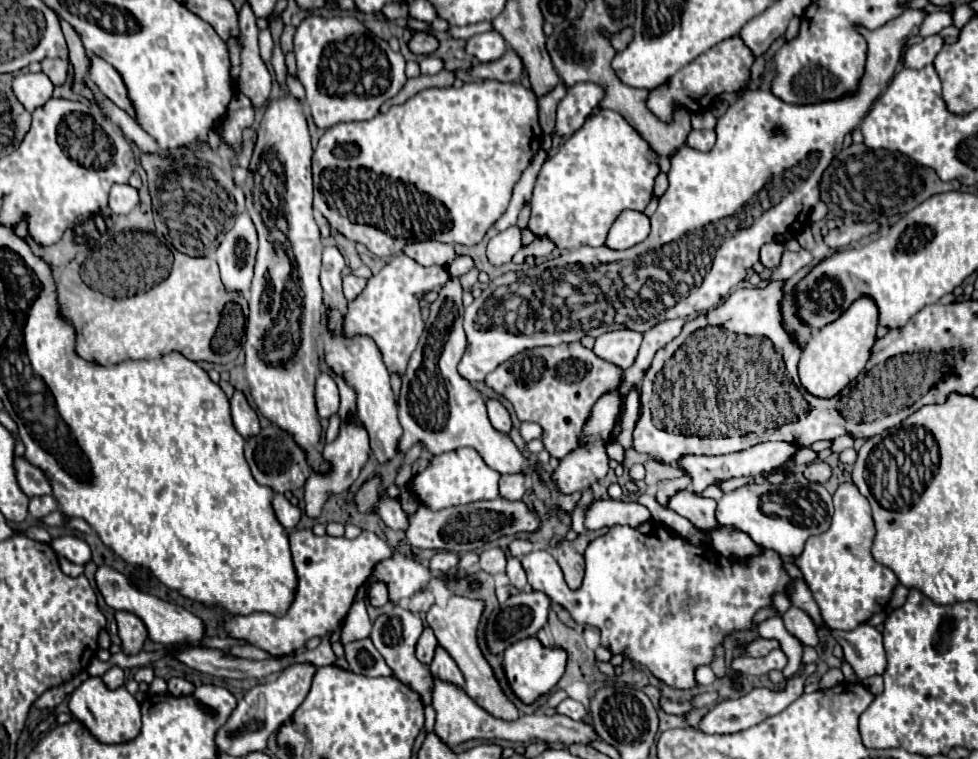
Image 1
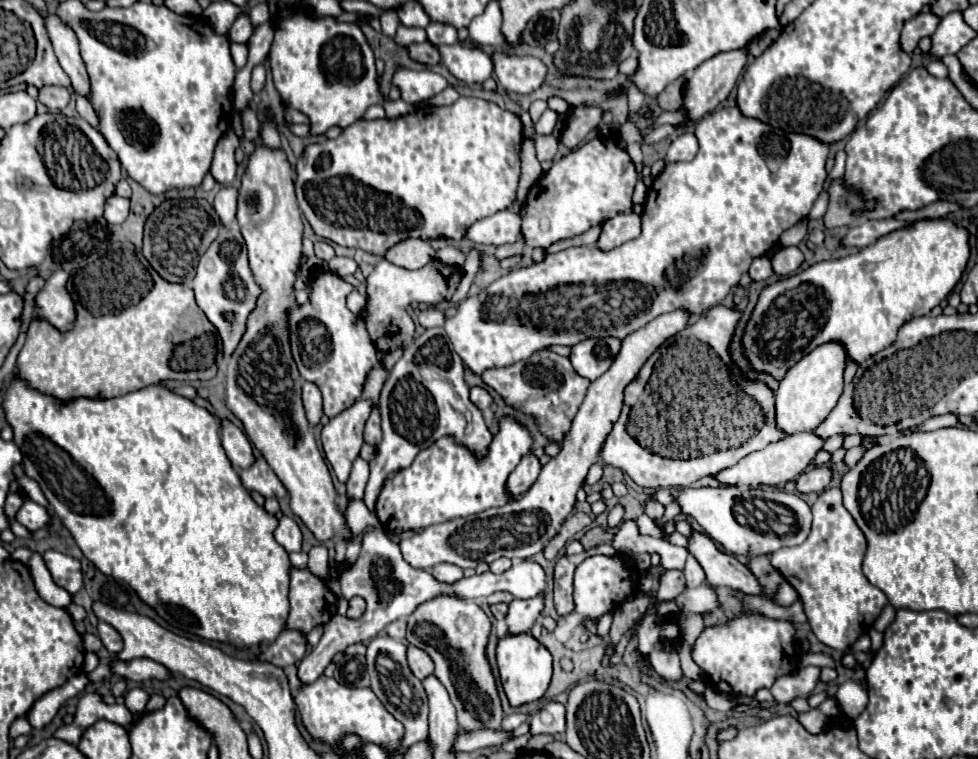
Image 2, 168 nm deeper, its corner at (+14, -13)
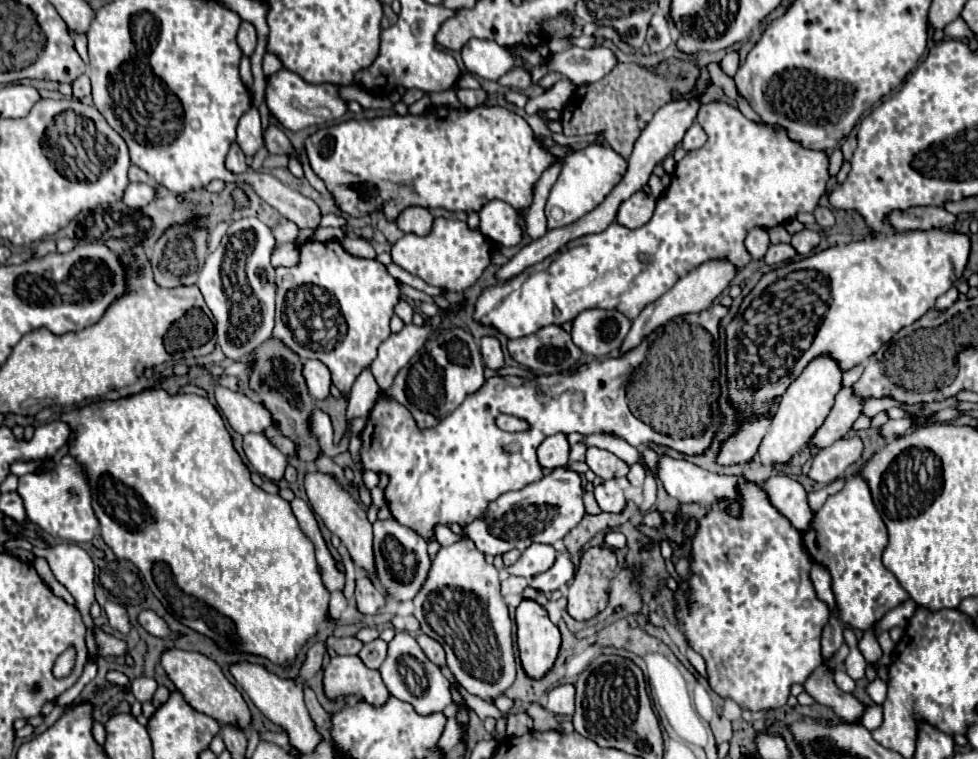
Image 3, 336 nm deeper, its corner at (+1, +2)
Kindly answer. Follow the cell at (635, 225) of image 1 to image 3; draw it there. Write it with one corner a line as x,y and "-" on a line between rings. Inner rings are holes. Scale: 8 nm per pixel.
637,191
637,193
633,193
633,197
629,197
619,207
617,223
621,223
623,227
629,227
629,229
637,229
651,219
653,209
655,209
655,197
645,191

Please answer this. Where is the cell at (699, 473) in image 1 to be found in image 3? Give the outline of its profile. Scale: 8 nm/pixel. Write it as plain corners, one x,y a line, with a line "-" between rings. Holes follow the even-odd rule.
851,387
841,389
835,397
835,405
833,405
831,413
827,415
825,423
813,435
811,445
825,447
825,445
831,445
833,441
845,437
851,431
855,419
863,413
863,403
865,401

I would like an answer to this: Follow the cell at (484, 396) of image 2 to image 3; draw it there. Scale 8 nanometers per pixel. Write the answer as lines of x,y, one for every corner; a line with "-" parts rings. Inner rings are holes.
491,335
481,337
481,355
483,355
483,361
487,367
491,367
491,369
503,367
501,343
495,337
491,337

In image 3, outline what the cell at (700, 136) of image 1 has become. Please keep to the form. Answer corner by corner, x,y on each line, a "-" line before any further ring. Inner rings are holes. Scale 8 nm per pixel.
695,121
695,123
687,129
687,133
685,133
685,137
683,137
683,149
685,149
685,151
699,149
699,147
705,145
705,141
707,141
707,133
705,133
703,127

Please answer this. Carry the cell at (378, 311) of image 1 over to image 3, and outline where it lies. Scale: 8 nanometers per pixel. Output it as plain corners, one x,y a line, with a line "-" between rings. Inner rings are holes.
437,217
433,221
433,227
427,235
419,237
413,233
403,235
389,253
380,253
376,260
388,265
393,261
409,271
411,275
421,277
425,283
435,287
445,287
449,291
465,291
469,289
483,273
487,265
491,265
491,255
495,251
495,245
489,237
481,233
481,229
471,229
465,221
459,219
443,219

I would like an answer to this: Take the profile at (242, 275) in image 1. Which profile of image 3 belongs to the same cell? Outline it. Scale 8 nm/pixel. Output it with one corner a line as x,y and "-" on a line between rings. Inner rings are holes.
243,217
229,225
221,245
207,257
199,273
197,287
215,317
217,345
231,361
247,359
271,337
275,325
275,267
269,263
273,247
271,229
257,217

